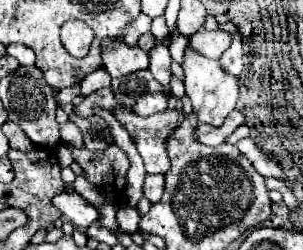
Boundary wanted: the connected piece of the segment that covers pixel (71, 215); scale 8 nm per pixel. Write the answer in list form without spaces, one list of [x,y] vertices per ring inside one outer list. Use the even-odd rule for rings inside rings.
[[[72,192],[72,194],[58,194],[56,198],[52,198],[52,204],[80,230],[86,230],[92,222],[98,220],[98,210],[86,202],[80,194]]]

